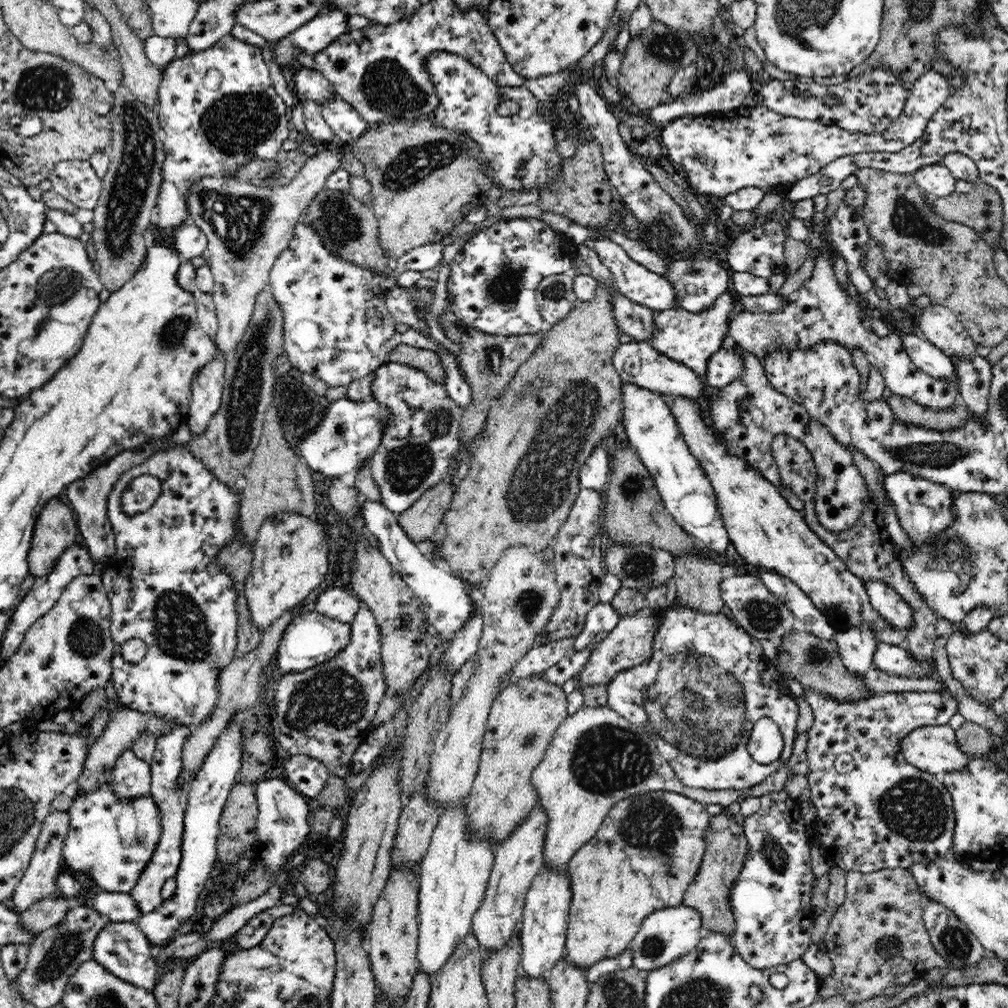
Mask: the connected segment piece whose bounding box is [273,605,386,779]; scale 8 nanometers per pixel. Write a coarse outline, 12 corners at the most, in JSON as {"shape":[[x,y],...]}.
{"shape":[[360,606],[330,661],[281,676],[284,754],[346,778],[386,694],[380,628]]}

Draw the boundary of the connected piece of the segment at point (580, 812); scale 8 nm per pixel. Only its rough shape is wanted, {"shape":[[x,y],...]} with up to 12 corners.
{"shape":[[582,706],[532,772],[544,867],[566,868],[619,800],[677,792],[705,805],[656,738]]}

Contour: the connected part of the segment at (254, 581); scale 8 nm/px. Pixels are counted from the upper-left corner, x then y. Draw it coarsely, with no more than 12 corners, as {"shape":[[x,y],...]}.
{"shape":[[268,516],[245,580],[264,632],[328,572],[324,528]]}

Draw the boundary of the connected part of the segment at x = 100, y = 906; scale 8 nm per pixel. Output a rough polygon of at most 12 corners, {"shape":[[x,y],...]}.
{"shape":[[98,893],[93,907],[108,922],[142,915],[126,893]]}

